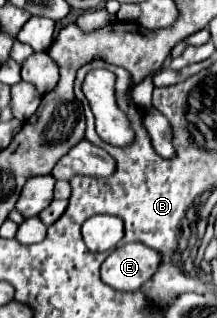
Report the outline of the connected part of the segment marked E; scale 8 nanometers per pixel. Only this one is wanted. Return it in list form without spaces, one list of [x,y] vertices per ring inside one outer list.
[[[146,245],[116,247],[100,267],[102,281],[118,291],[138,291],[158,271],[160,255]]]

